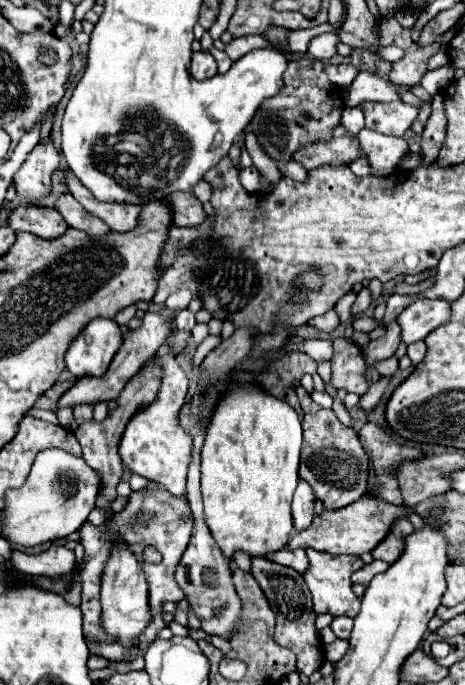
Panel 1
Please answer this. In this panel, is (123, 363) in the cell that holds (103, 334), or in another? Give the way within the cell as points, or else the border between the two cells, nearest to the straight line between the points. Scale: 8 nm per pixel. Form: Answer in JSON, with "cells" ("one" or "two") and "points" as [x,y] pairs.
{"cells":"two","points":[[77,379],[85,378],[86,376],[103,376],[110,367],[116,352],[122,347],[123,335]]}

